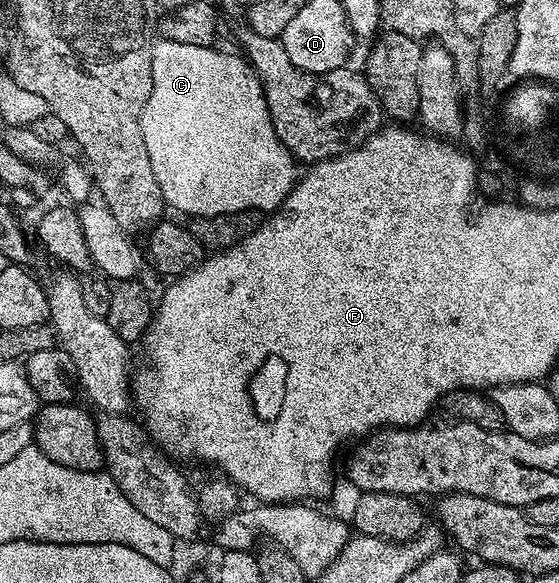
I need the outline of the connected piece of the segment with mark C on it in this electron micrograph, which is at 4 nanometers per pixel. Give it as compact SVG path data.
M164 39L156 40L151 46L153 91L149 91L149 99L141 115L141 135L145 139L145 151L149 151L149 163L153 163L153 175L157 175L157 183L163 192L164 202L170 208L172 205L179 213L187 213L188 218L221 215L246 209L274 211L291 194L291 188L297 180L297 172L295 173L297 162L275 133L259 76L238 52L235 53L222 53L219 47L193 47L189 43L175 43Z

